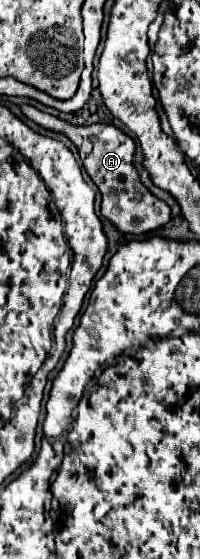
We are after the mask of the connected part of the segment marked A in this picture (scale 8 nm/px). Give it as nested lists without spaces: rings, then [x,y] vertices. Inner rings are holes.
[[[21,105],[21,111],[35,121],[37,125],[45,127],[45,129],[53,129],[59,133],[65,133],[75,147],[79,149],[81,161],[87,169],[87,173],[91,175],[91,179],[95,181],[95,185],[99,187],[101,195],[103,195],[103,203],[101,203],[101,213],[103,217],[107,217],[119,231],[123,233],[133,233],[133,235],[141,235],[147,231],[155,231],[157,227],[165,225],[171,219],[171,209],[165,201],[157,199],[139,179],[139,171],[133,163],[133,155],[135,155],[135,141],[125,135],[119,127],[115,125],[107,125],[107,123],[93,123],[93,125],[71,125],[55,115],[49,115],[45,111],[39,111],[33,105]]]

